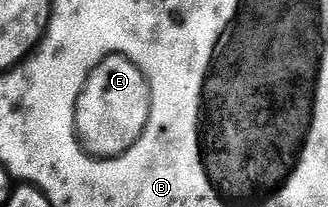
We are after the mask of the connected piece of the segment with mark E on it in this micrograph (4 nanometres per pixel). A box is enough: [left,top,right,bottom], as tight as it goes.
[77,50,153,158]

